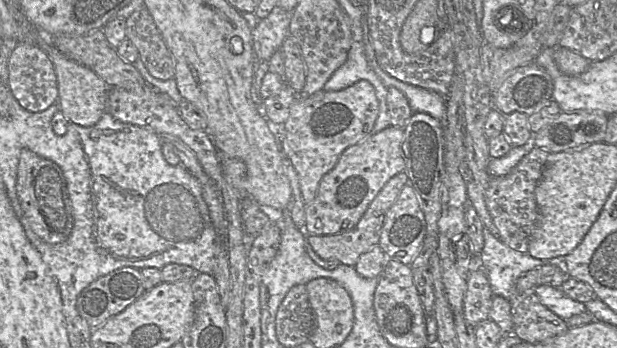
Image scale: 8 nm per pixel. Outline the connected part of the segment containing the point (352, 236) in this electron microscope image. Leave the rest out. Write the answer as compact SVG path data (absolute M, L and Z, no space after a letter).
M403 171L396 174L380 190L353 228L333 235L307 234L307 242L320 258L324 260L335 259L344 265L354 267L360 255L378 245L385 215L406 184L410 184L407 172Z

